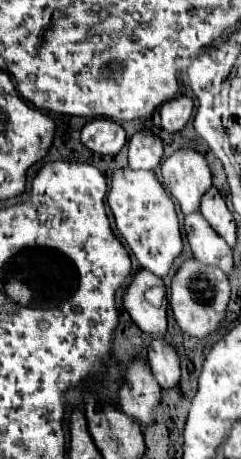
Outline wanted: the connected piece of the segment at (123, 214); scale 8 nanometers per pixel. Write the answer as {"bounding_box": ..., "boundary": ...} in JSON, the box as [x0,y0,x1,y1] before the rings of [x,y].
{"bounding_box":[107,169,183,279],"boundary":[[[119,169],[113,173],[111,191],[107,195],[107,203],[115,217],[115,227],[119,235],[127,241],[129,249],[137,257],[139,265],[159,279],[167,277],[173,261],[183,251],[183,241],[179,233],[179,221],[175,215],[175,205],[171,197],[165,193],[161,183],[157,181],[153,171],[133,171]]]}

